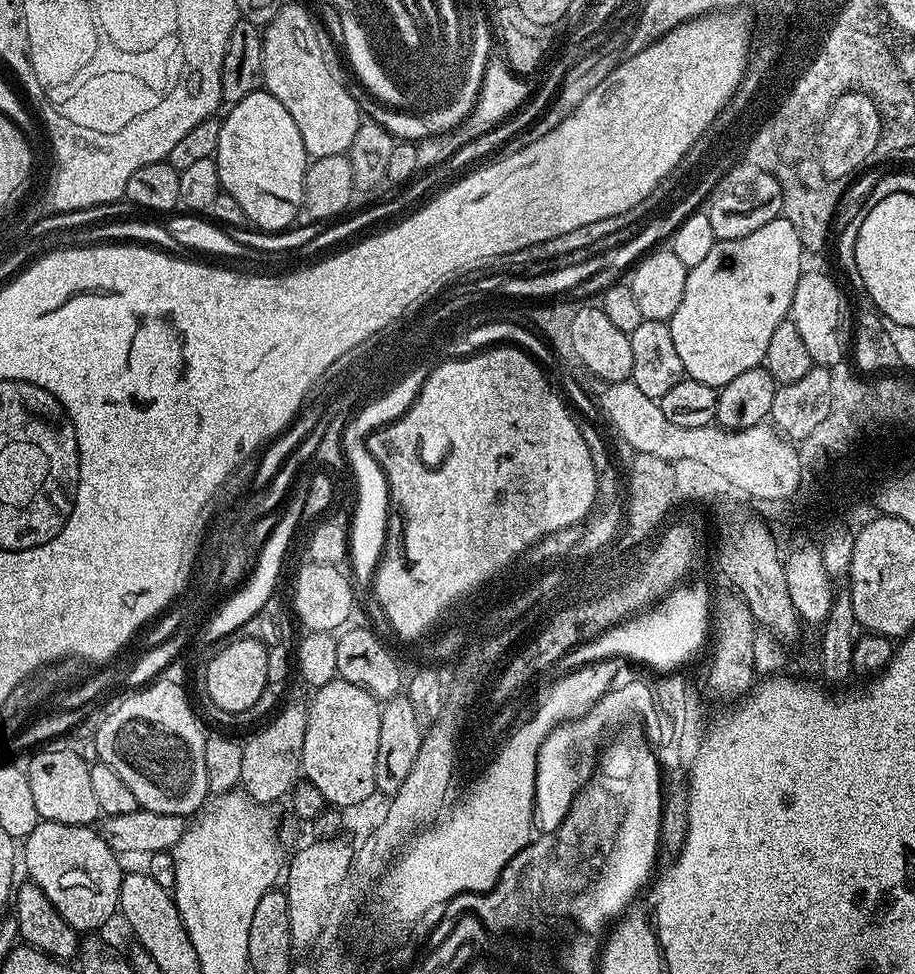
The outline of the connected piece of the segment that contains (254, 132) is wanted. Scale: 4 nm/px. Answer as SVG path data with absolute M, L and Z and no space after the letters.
M267 90L252 92L227 110L228 117L220 120L214 157L221 189L246 210L248 224L259 231L283 232L293 227L305 207L304 180L310 157L290 110Z

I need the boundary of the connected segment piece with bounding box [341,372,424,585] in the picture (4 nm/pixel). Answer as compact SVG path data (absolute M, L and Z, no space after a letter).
M416 372L416 376L407 376L399 393L396 396L378 399L378 408L360 408L348 421L342 431L341 450L347 467L350 466L356 496L352 512L352 524L349 525L348 566L351 566L351 575L357 585L368 585L373 581L377 566L384 553L385 538L388 535L388 517L391 515L391 500L389 498L389 484L385 472L367 446L368 434L386 424L391 424L396 418L404 415L416 400L422 387L421 376L424 372Z

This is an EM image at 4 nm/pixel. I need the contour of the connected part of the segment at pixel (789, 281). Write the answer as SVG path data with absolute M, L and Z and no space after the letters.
M781 218L766 222L766 226L754 230L754 234L746 234L746 238L717 240L706 259L689 268L682 302L678 302L678 310L674 310L672 319L667 321L670 338L674 338L687 379L706 382L706 386L719 390L734 382L738 374L763 365L771 335L783 320L789 319L794 290L805 267L804 259L806 253L798 238L798 230L794 230L789 220Z

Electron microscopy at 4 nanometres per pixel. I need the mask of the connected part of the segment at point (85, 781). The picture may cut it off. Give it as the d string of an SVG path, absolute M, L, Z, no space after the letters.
M45 747L29 764L26 771L30 778L31 793L40 820L62 822L63 824L95 825L96 819L101 819L97 795L90 783L90 764L84 761L76 752L68 748Z

